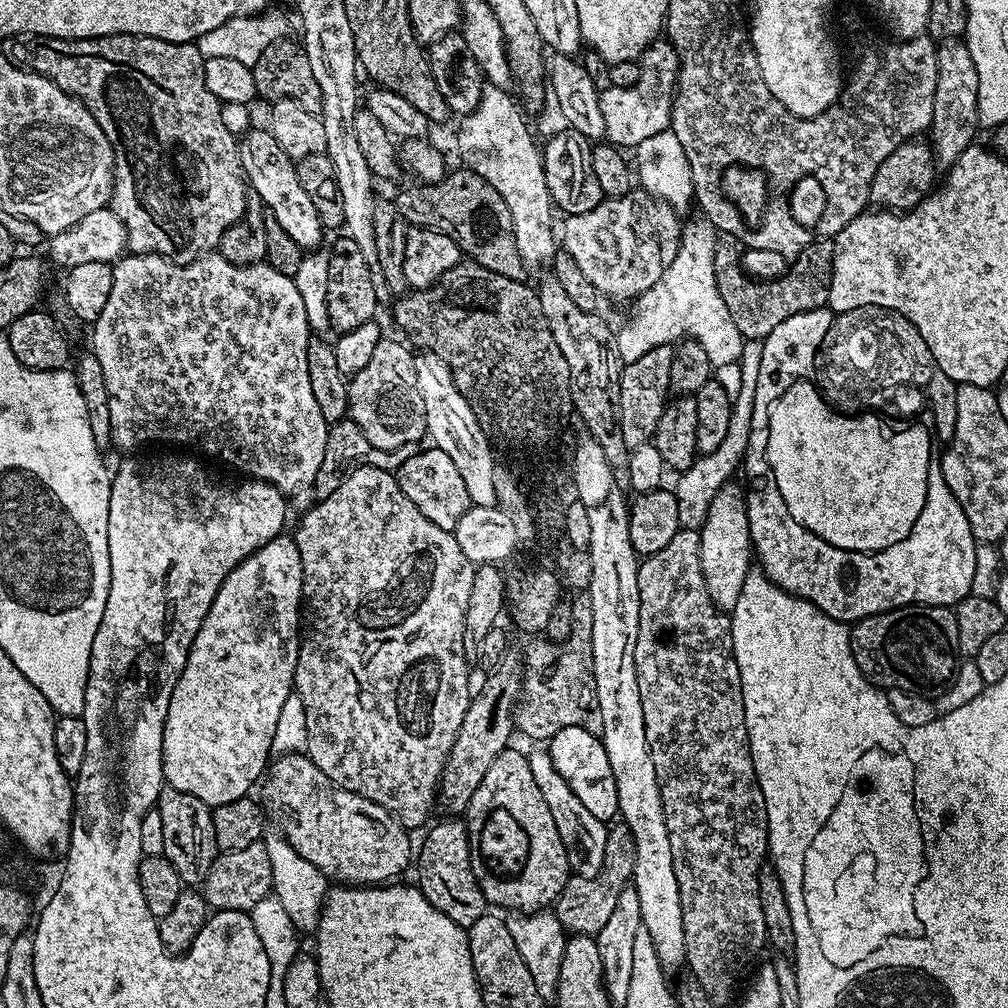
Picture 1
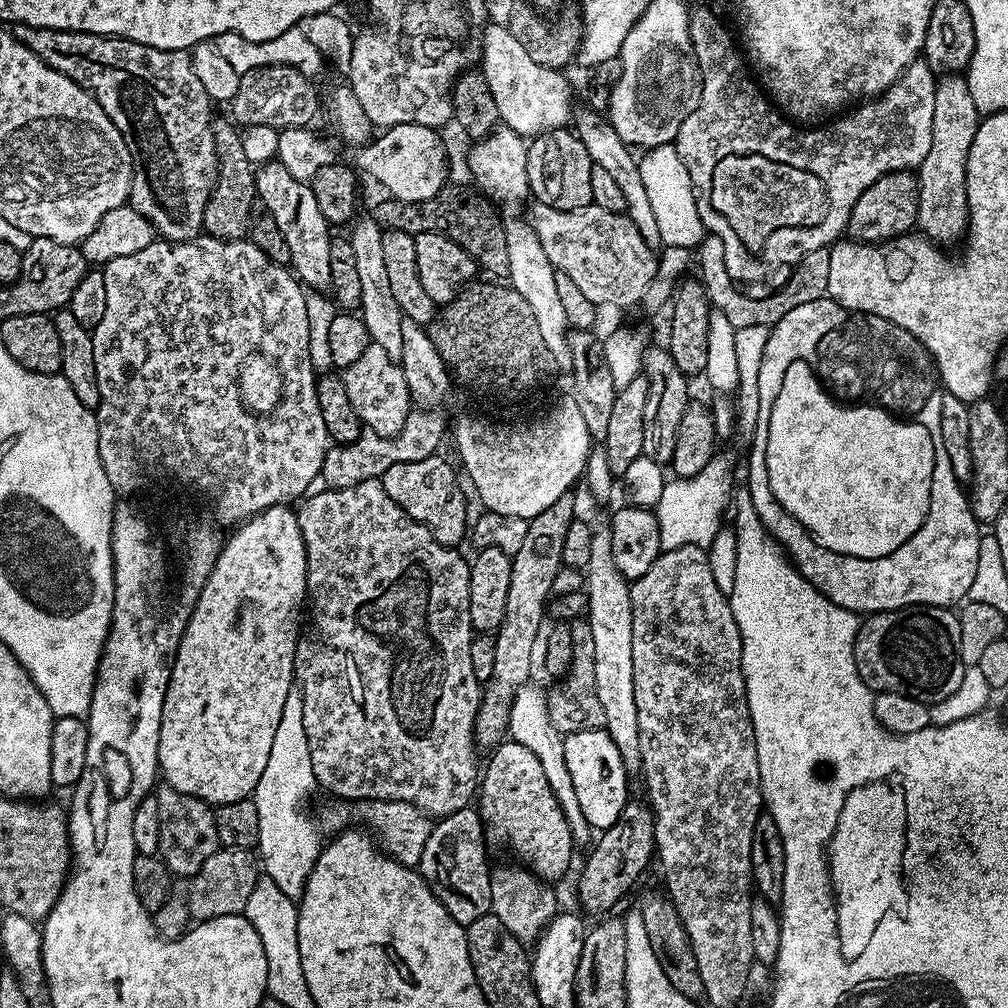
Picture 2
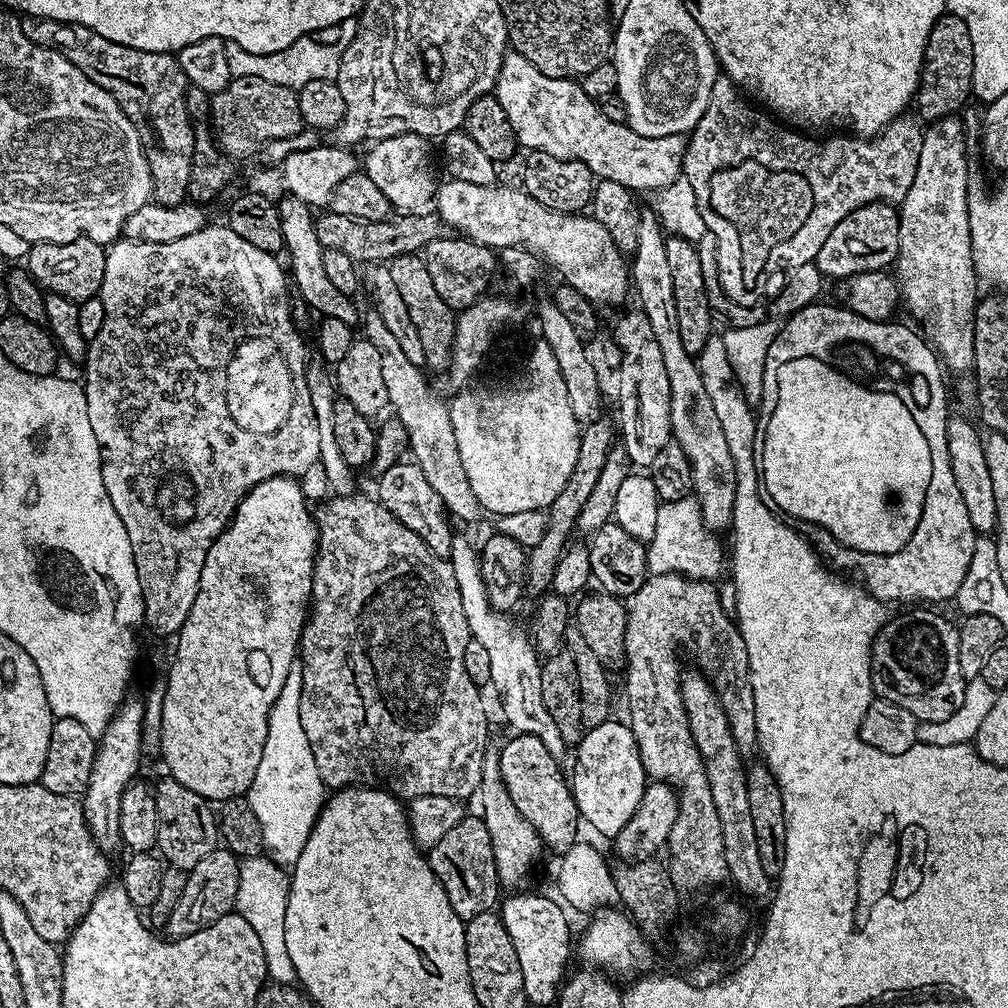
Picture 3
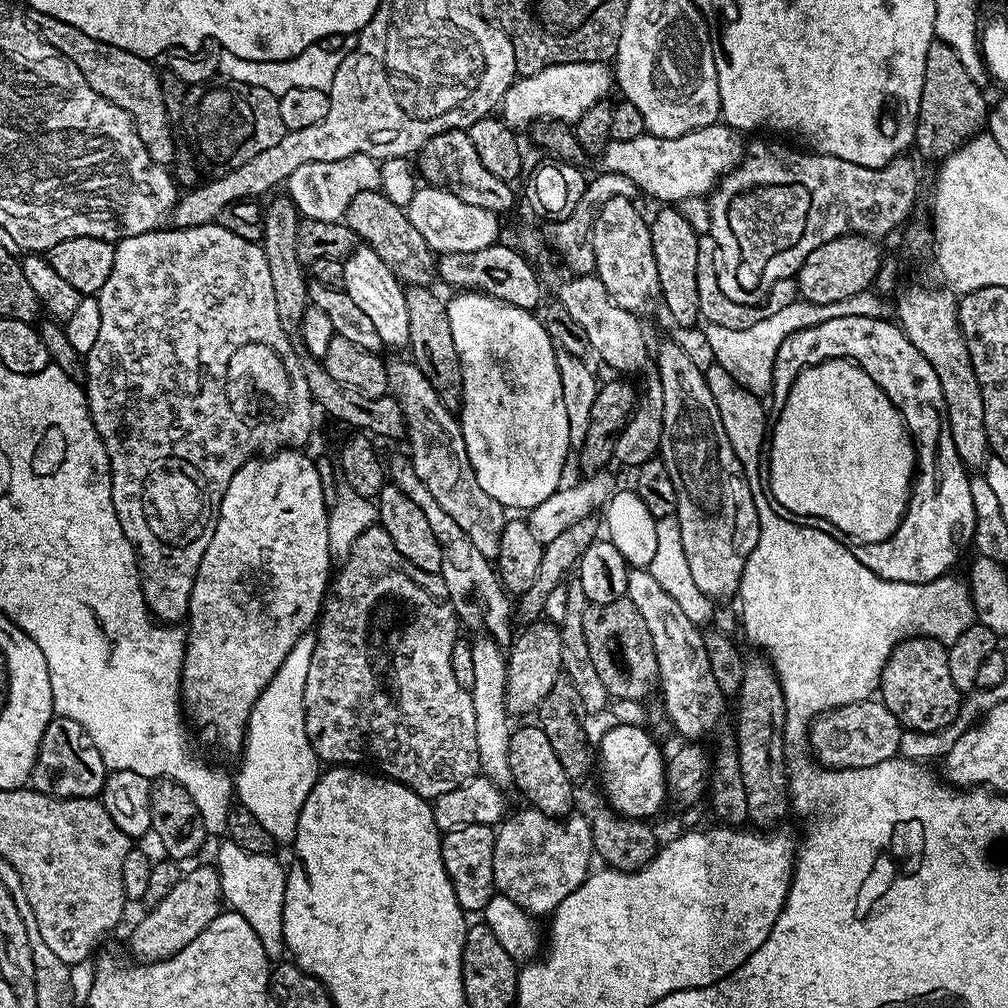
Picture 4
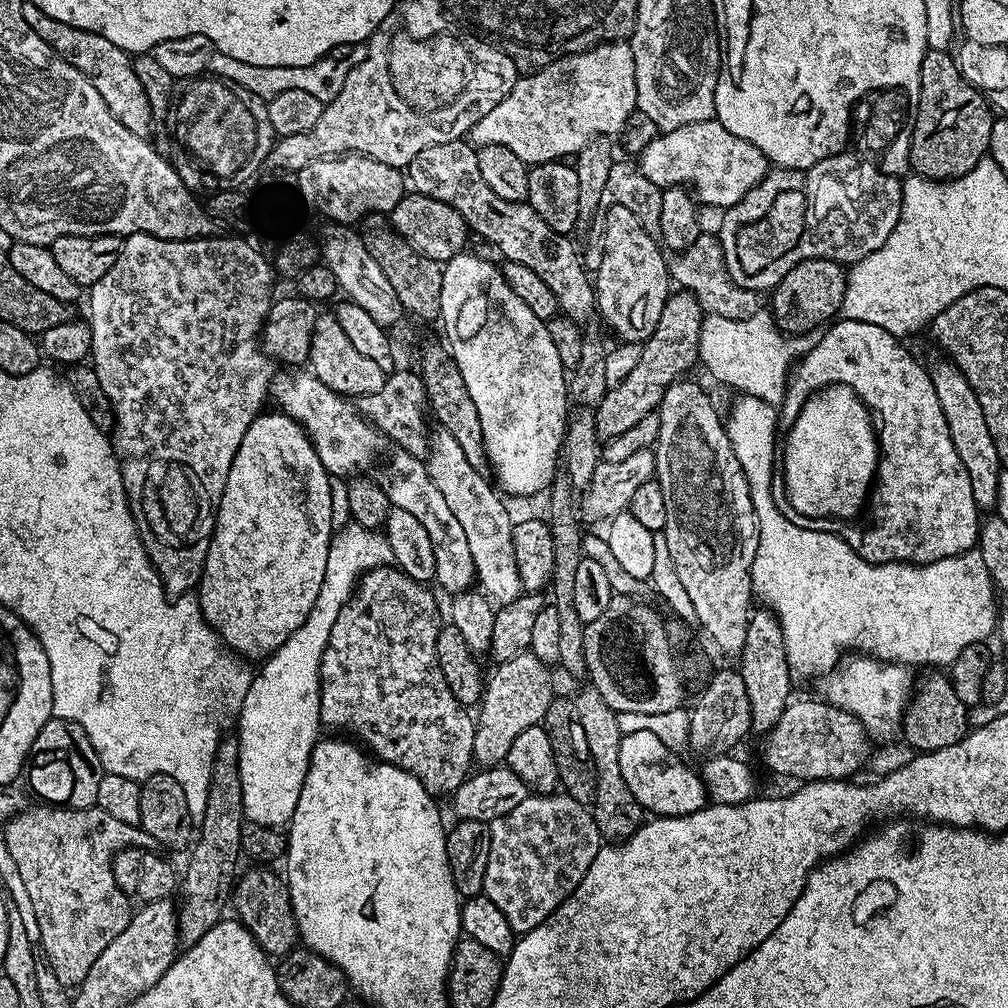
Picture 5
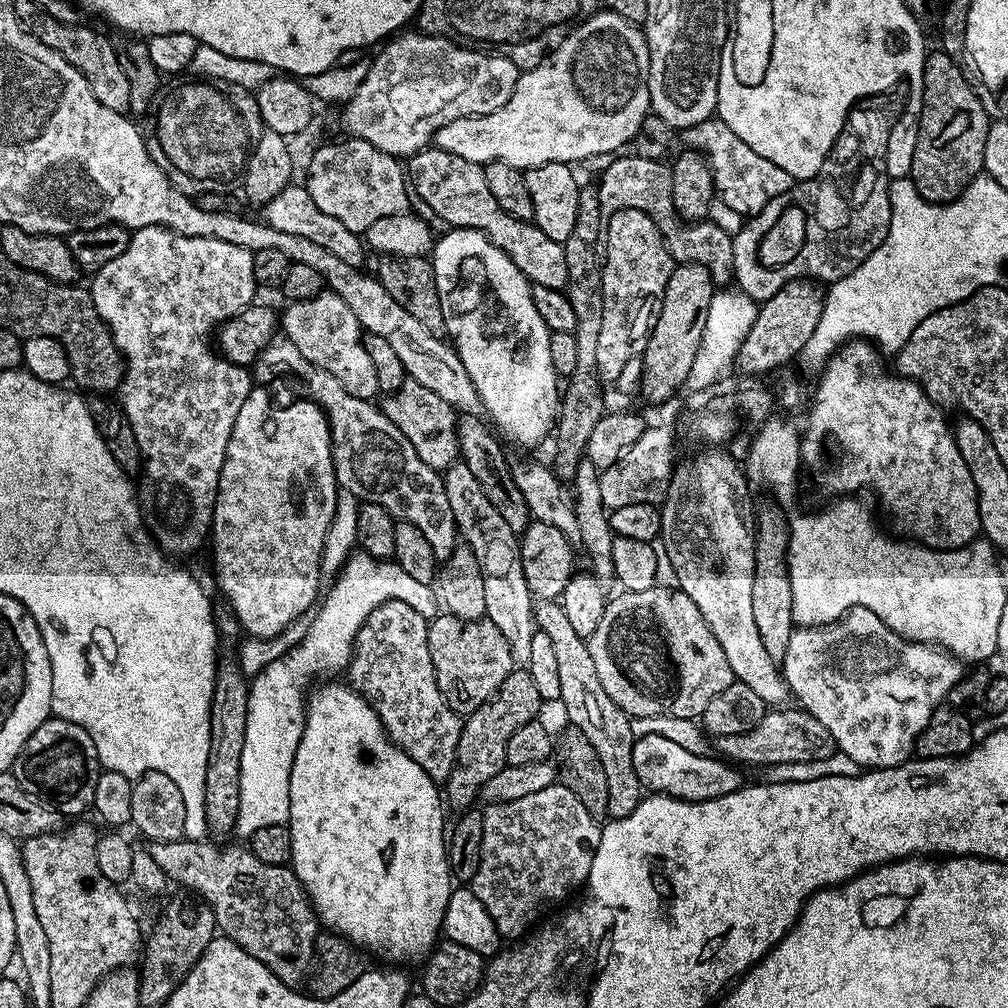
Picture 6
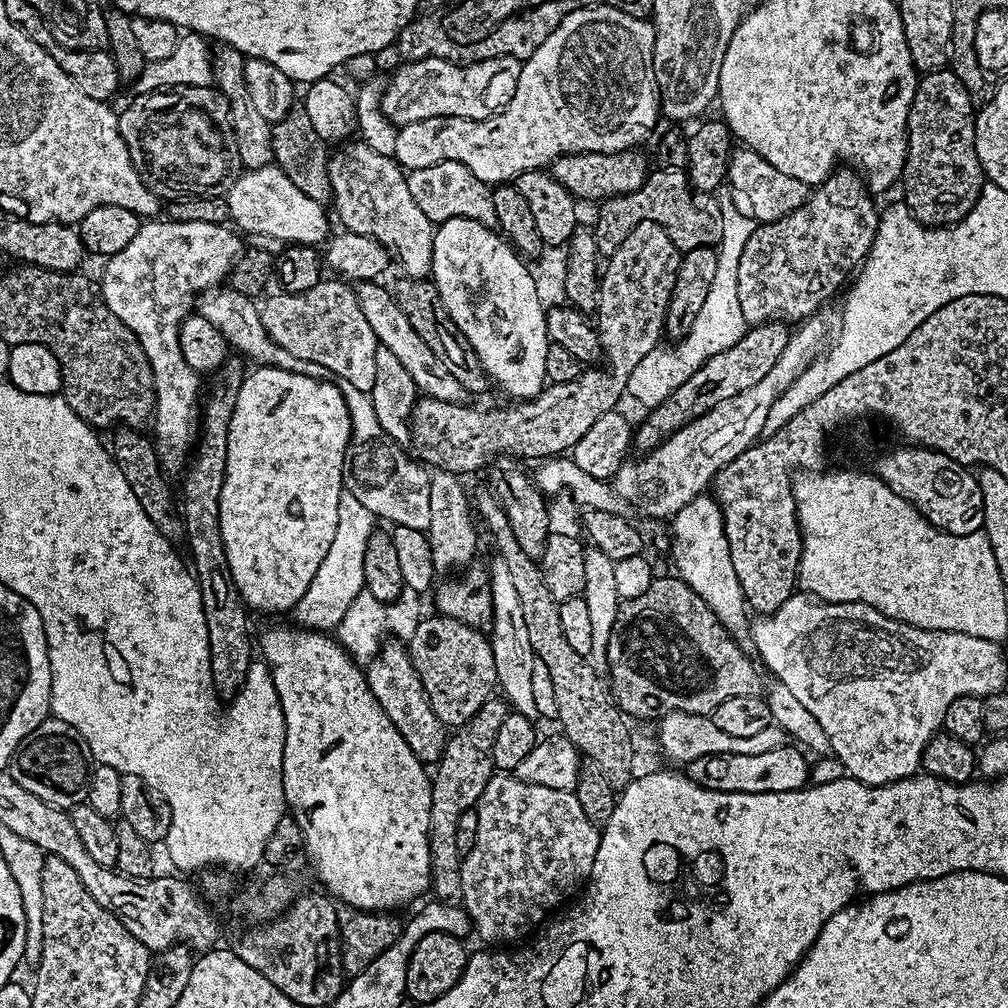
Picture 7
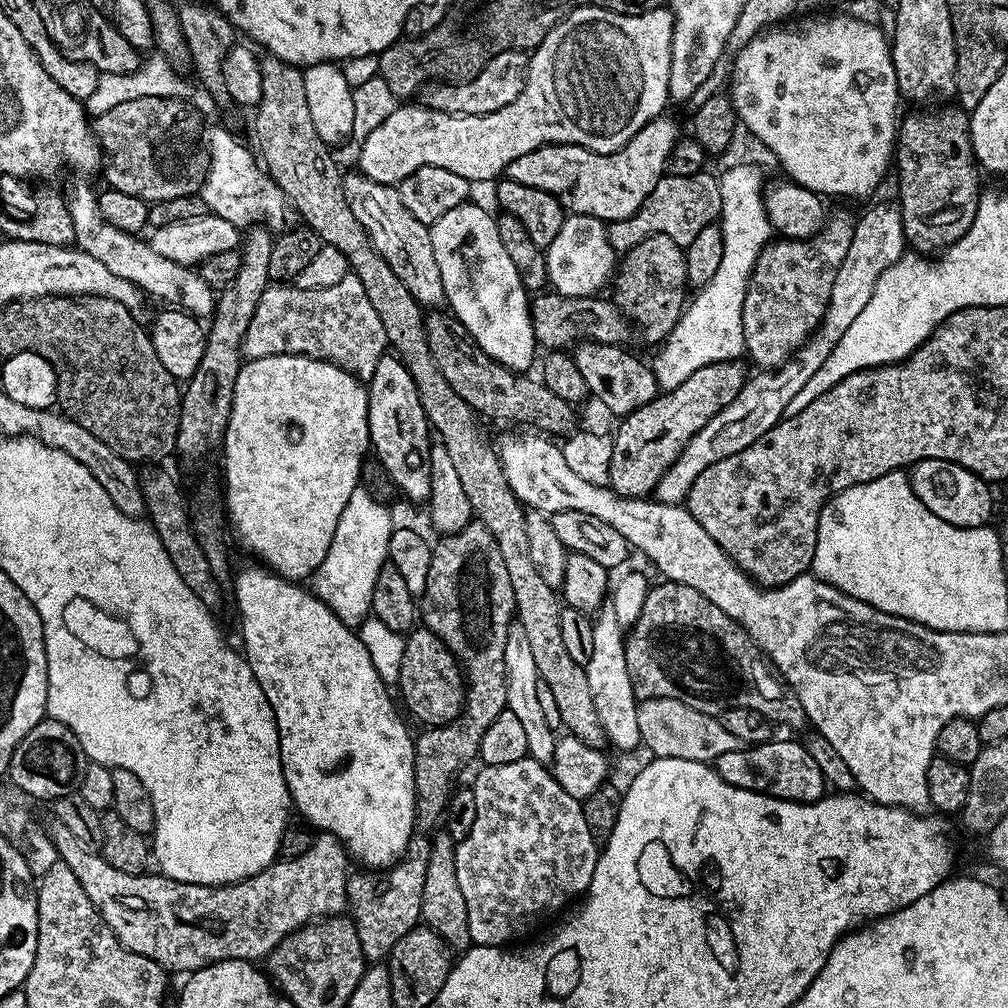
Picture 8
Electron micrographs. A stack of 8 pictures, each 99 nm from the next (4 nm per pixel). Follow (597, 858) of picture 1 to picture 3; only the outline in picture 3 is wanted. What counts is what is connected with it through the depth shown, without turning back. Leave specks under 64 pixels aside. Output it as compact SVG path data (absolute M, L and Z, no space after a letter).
M460 534L453 535L452 549L447 559L454 570L454 578L458 578L458 594L462 594L462 611L466 613L468 635L486 646L486 654L490 658L491 687L496 688L500 695L500 708L513 728L511 731L538 738L552 756L563 757L566 751L564 739L558 734L558 726L554 726L554 718L550 718L550 710L546 710L546 702L542 699L541 657L529 635L525 631L520 632L519 626L511 620L513 617L490 606L490 598L486 598L486 582L482 582L477 545L472 545Z

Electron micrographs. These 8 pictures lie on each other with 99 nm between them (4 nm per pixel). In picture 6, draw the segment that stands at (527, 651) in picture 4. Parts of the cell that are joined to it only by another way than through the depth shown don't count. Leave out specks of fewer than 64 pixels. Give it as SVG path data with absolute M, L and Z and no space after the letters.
M513 670L491 700L468 715L460 725L454 766L442 788L449 809L468 810L475 805L472 803L477 803L482 786L486 786L486 782L490 782L490 778L508 764L506 746L511 736L541 715L540 706L542 699L530 672Z

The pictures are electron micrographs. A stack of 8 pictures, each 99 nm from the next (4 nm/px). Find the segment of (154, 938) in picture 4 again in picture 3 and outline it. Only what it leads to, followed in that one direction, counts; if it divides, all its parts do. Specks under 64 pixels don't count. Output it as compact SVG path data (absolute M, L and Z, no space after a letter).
M218 846L198 866L187 869L186 887L182 889L182 898L178 898L178 906L174 906L174 914L170 914L166 925L169 937L179 938L198 934L206 926L218 922L218 918L229 915L236 907L238 898L240 860L233 852Z

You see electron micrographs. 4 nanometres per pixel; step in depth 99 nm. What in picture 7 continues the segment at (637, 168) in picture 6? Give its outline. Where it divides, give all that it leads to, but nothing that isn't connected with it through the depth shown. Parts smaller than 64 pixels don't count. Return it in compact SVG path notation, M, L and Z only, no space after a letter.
M656 168L649 171L643 186L636 192L617 196L611 203L601 203L599 208L594 231L596 245L604 258L613 256L618 246L626 242L626 234L630 234L630 230L644 220L662 226L662 230L670 234L670 242L674 242L674 246L681 253L689 252L691 248L719 245L722 238L722 210L719 199L711 192L697 192L688 180L687 171L678 168Z

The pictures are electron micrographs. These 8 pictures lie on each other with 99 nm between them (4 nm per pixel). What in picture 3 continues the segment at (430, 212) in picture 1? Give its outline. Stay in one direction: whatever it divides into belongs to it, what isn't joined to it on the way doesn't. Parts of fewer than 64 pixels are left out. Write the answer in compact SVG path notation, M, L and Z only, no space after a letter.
M328 210L325 211L325 216L315 217L314 227L318 242L324 249L342 250L342 254L347 254L357 265L365 266L364 264L371 265L373 262L390 262L396 256L419 253L424 245L445 235L445 225L435 215L422 215L424 214L400 214L395 218L370 222L366 218L350 218L346 214L334 214Z

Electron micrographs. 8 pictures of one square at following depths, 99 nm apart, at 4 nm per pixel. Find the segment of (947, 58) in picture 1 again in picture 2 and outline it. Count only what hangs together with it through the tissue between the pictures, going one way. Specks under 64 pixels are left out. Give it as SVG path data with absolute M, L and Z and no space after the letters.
M960 74L945 75L937 83L934 94L934 130L930 151L918 169L920 185L916 215L919 231L927 239L941 245L951 240L959 241L968 227L966 158L970 154L970 142L974 142L974 134L981 119L982 113L974 106L974 98L970 98L967 79Z

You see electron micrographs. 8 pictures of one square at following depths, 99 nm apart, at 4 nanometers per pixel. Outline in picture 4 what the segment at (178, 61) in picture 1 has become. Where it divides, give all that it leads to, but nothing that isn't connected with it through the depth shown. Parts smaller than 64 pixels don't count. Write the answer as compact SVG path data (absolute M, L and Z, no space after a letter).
M37 15L35 19L34 27L41 38L76 64L80 73L86 78L86 82L90 82L92 89L102 94L102 98L106 98L132 117L138 138L142 138L142 146L146 146L146 154L150 154L154 162L165 166L171 165L175 158L178 140L174 135L174 122L168 116L166 102L163 101L160 72L152 65L155 63L138 54L130 54L118 46L98 42L98 38L82 34L82 30L78 30L78 26L70 26L70 22L42 15Z

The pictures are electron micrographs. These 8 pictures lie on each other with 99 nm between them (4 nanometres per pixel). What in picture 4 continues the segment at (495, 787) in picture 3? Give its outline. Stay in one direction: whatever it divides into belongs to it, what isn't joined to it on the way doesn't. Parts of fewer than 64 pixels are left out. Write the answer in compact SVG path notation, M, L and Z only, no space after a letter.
M481 635L481 640L471 641L474 654L474 686L470 690L474 702L474 734L478 734L478 762L480 772L487 780L493 780L499 788L513 787L510 770L510 738L513 725L508 725L510 713L505 704L508 664L505 651L491 636Z

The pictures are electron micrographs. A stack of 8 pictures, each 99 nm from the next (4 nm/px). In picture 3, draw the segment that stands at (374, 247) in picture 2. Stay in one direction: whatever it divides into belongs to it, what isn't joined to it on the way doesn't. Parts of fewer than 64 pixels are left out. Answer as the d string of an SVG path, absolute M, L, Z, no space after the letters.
M369 311L364 320L363 335L378 350L378 359L382 365L382 379L386 382L386 394L391 411L400 421L408 435L411 459L426 474L426 482L434 486L434 490L444 503L445 509L453 517L460 520L476 520L482 516L478 498L474 498L474 490L470 490L470 478L466 478L466 469L462 467L462 458L458 455L458 442L454 439L454 426L450 422L448 404L428 385L429 377L421 365L410 362L402 346L398 346L398 338L390 334L386 322L375 311Z

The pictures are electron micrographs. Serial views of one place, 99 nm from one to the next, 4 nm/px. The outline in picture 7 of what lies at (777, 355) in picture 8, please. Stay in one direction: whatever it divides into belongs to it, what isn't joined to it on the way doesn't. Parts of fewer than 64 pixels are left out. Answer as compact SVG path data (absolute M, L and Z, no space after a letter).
M844 166L839 170L833 171L832 175L826 179L826 190L822 190L818 194L818 198L814 198L814 202L810 202L810 206L802 205L801 208L794 210L790 215L783 216L781 220L778 220L778 226L760 224L753 227L750 234L750 242L746 246L746 250L742 250L742 258L738 262L738 302L742 306L744 319L749 325L766 324L775 321L777 318L784 318L787 312L800 312L803 308L810 307L827 288L836 288L840 283L843 285L859 269L860 265L864 263L864 257L868 255L866 246L872 246L872 238L866 238L866 232L862 230L862 224L864 224L864 220L862 220L864 218L862 216L862 196L869 195L861 173L853 170L851 167Z

